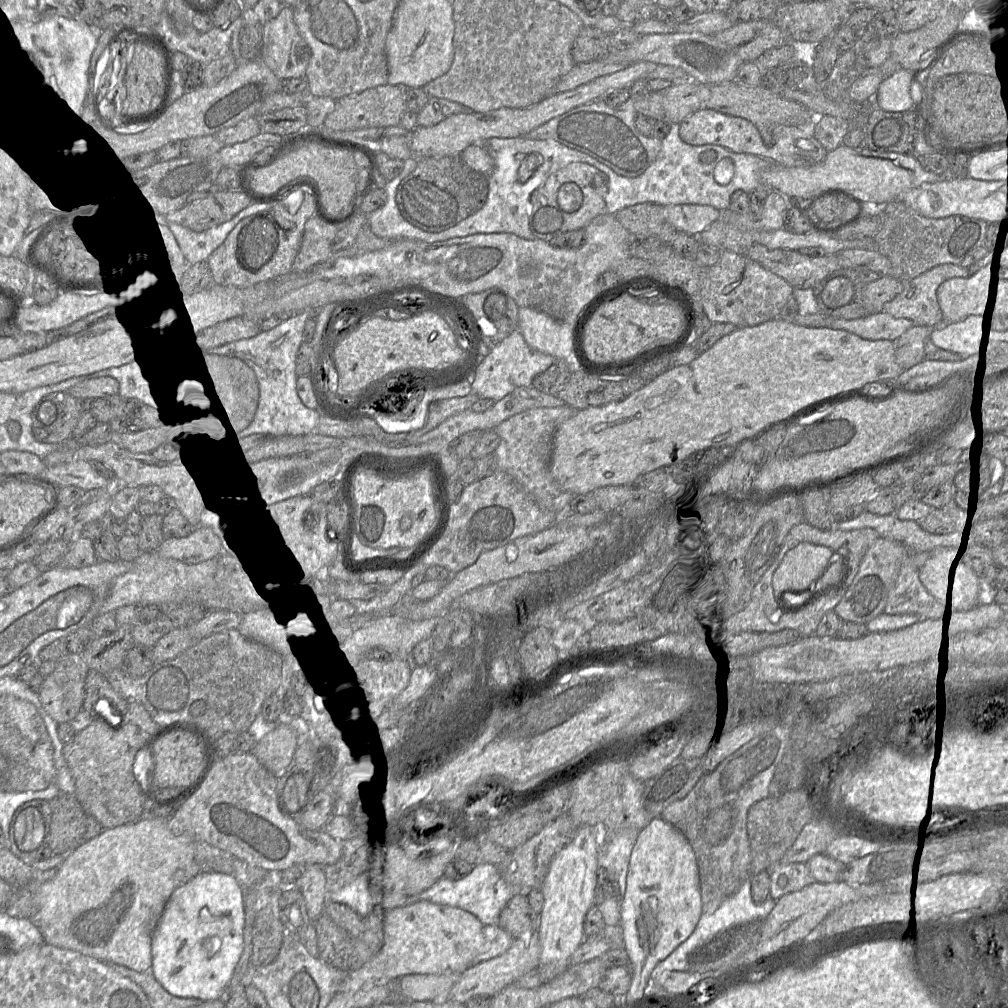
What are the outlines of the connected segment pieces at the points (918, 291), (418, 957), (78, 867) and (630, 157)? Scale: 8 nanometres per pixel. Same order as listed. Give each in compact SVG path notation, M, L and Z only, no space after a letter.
M957 264L935 266L915 278L902 281L903 289L883 305L883 312L895 318L906 318L915 325L935 328L942 324L942 313L937 300L938 286L950 279L963 277L968 269Z
M419 901L385 912L381 949L360 968L349 972L336 994L354 993L372 985L391 984L408 974L461 974L474 963L484 944L484 925L472 913L449 905Z
M140 818L137 821L113 829L104 829L97 837L84 842L72 852L58 868L56 875L45 881L33 883L33 915L29 918L40 930L44 942L79 952L99 961L125 966L138 972L149 972L152 965L152 935L162 916L167 901L172 893L201 872L201 866L195 859L195 842L189 837L178 837L168 828L168 818Z
M634 97L616 107L608 106L602 100L594 101L556 116L524 136L535 140L557 141L590 155L621 176L637 177L657 159L662 139L645 136L636 129L634 120L637 112L634 104Z

